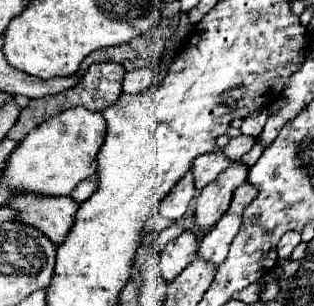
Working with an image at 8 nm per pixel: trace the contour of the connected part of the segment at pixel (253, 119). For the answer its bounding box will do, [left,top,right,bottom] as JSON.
[240,110,268,137]

